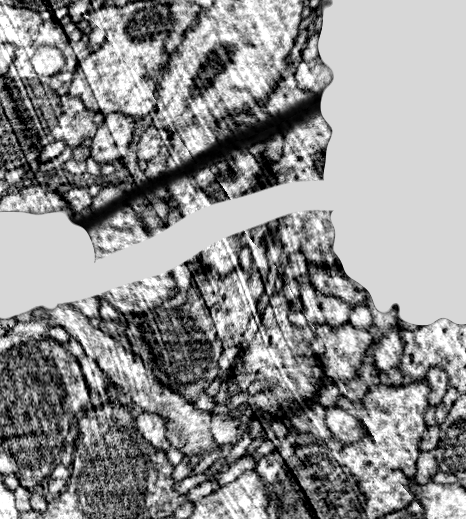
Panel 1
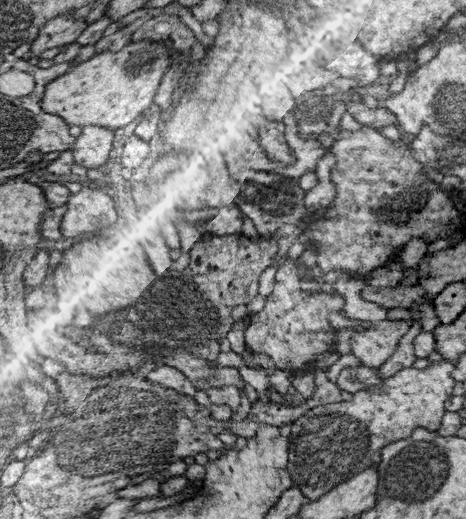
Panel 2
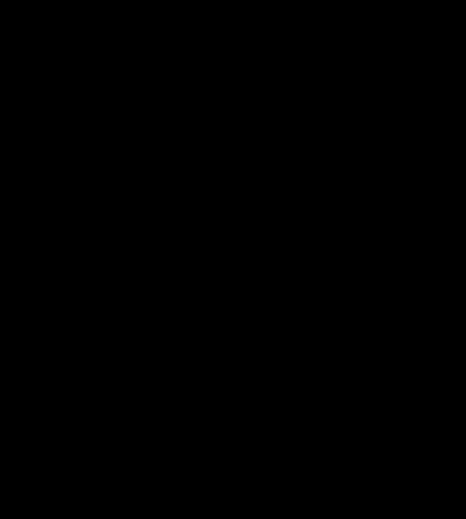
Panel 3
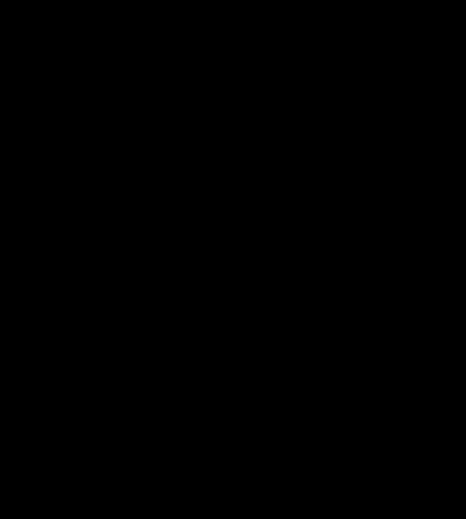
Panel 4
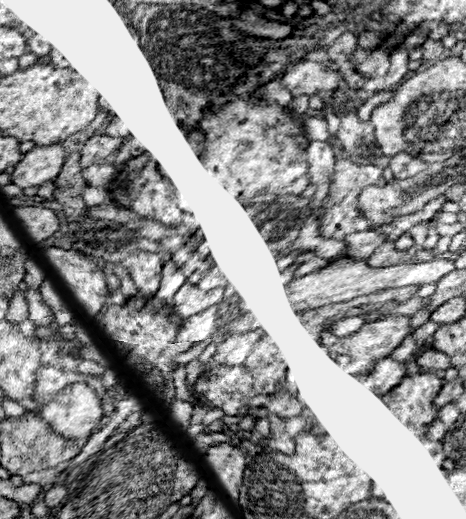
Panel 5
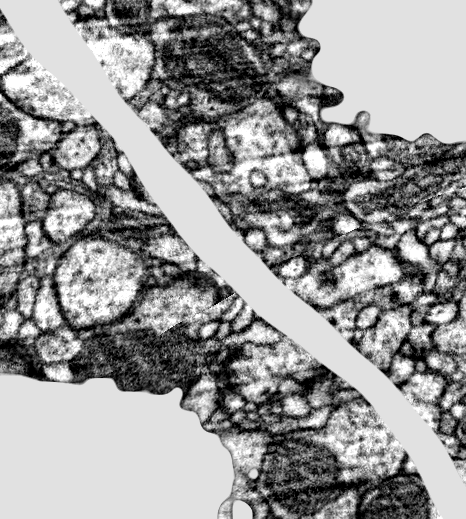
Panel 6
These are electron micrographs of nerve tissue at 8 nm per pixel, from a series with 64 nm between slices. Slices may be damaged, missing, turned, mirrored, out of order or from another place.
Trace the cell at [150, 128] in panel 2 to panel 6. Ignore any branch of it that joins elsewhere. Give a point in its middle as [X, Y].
[175, 101]

